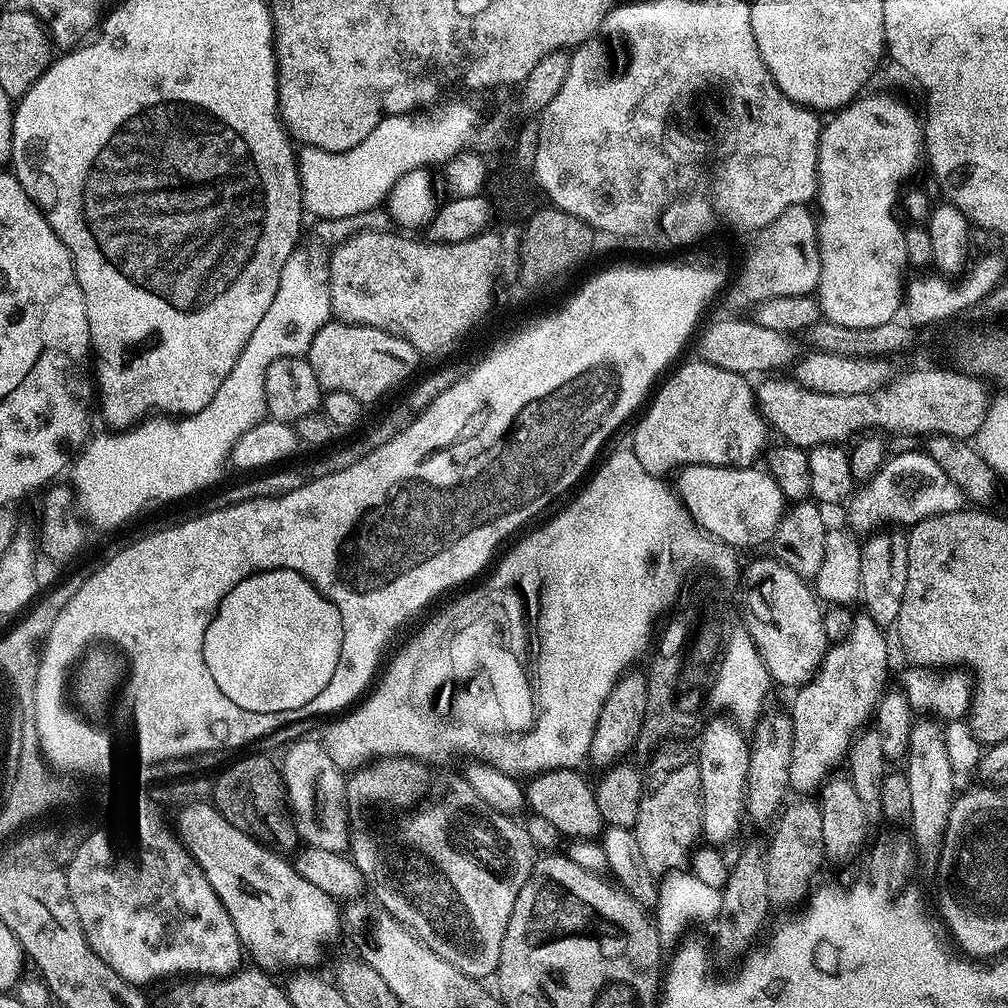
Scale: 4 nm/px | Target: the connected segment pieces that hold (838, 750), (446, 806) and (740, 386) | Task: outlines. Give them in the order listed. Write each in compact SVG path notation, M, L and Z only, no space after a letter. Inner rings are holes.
M867 614L857 615L854 630L845 640L829 647L816 677L795 689L790 709L794 746L788 771L793 793L822 789L835 773L832 771L847 761L853 740L867 725L864 723L875 717L888 680L888 640L884 636L885 629L879 628Z
M389 758L379 762L369 763L367 766L361 766L347 777L348 802L350 805L350 814L354 823L354 829L350 840L350 855L352 860L362 870L365 879L369 885L376 887L376 900L381 904L383 911L392 916L404 927L408 928L413 934L424 943L427 948L434 950L450 966L462 970L473 981L480 982L483 976L488 978L495 977L496 968L500 965L500 955L502 954L502 938L506 934L506 926L510 914L514 910L514 902L526 886L530 878L532 868L538 859L538 851L532 845L532 836L511 816L499 813L498 810L491 809L490 806L482 800L481 795L463 775L451 776L448 770L440 770L435 776L433 769L427 764L421 764L417 761L407 758ZM440 908L448 912L448 920L444 920L444 936L440 936Z
M703 362L695 363L682 365L664 385L661 383L655 389L651 397L652 405L651 400L647 405L648 413L637 422L636 429L632 432L630 450L652 476L664 478L667 477L667 472L675 473L691 464L752 466L757 463L756 459L768 440L770 425L760 405L750 404L753 385L748 385L748 380L736 372L719 369L718 366Z

